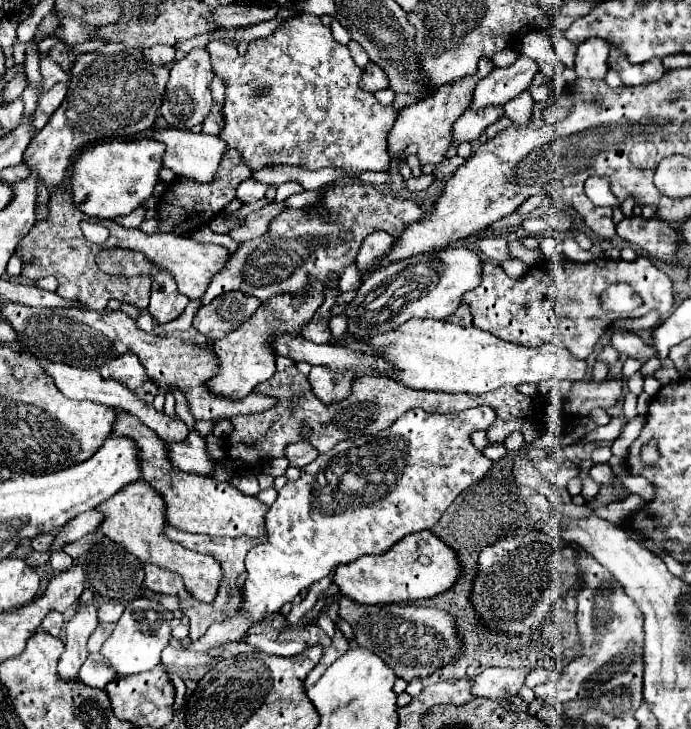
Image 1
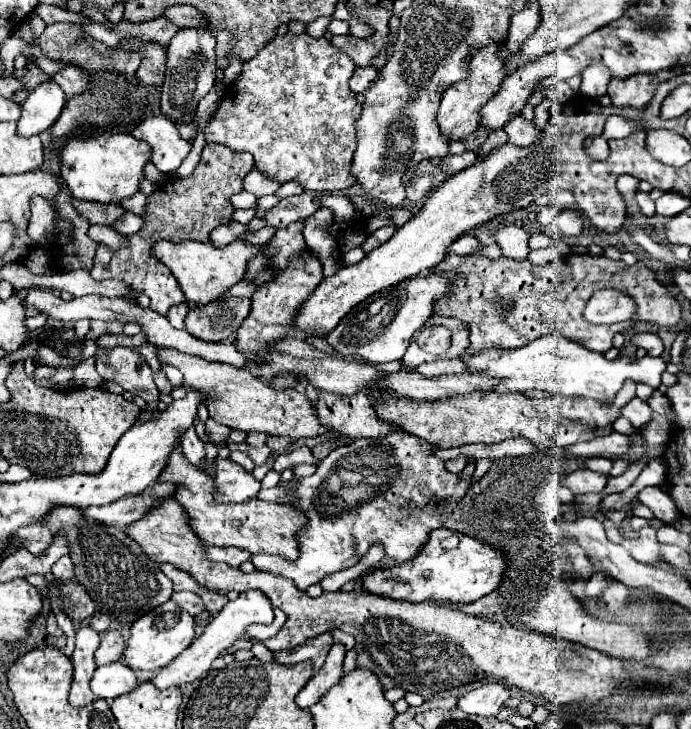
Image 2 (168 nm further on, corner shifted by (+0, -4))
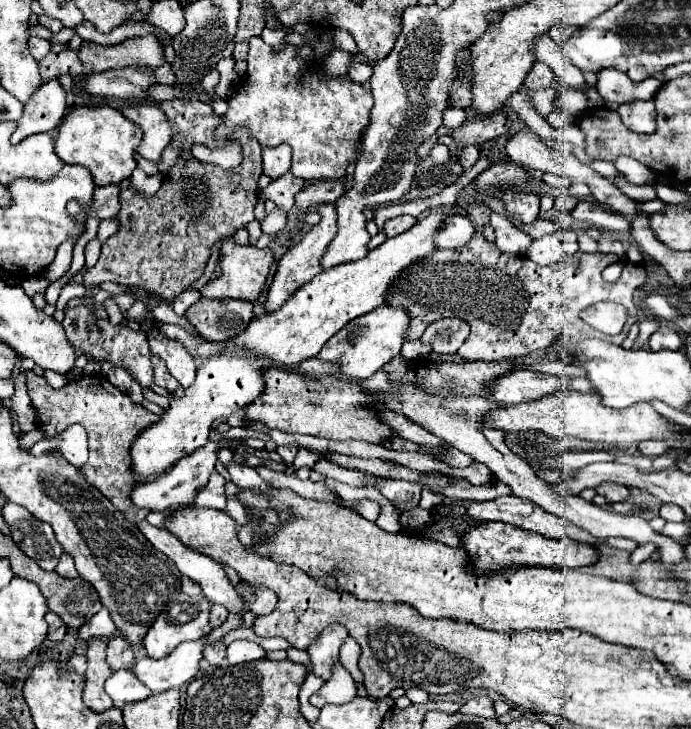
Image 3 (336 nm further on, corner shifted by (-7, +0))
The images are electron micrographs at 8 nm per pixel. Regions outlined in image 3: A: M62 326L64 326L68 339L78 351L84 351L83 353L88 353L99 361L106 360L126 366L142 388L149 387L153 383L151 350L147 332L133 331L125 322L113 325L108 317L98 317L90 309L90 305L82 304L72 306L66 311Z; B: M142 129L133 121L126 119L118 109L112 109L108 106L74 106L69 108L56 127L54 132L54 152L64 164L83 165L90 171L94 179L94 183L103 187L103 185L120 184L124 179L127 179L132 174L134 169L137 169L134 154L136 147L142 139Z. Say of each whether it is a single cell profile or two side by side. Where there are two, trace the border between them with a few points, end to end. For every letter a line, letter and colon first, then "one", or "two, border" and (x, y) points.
A: one
B: one

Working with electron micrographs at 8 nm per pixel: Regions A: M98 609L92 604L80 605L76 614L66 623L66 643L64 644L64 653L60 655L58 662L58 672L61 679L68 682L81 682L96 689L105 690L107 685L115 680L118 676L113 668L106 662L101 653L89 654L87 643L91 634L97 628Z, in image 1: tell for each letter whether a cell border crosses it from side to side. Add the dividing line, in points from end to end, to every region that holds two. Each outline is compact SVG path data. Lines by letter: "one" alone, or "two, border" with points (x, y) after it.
A: two, border (90, 654), (85, 658), (77, 672), (80, 681)

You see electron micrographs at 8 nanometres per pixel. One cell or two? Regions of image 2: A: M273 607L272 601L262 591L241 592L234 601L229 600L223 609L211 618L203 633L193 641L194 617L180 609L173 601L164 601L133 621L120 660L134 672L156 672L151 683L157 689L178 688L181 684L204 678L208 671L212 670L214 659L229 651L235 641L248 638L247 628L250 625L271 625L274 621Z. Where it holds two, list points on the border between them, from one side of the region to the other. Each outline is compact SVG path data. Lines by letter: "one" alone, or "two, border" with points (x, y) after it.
A: two, border (193, 641), (174, 659), (156, 672)

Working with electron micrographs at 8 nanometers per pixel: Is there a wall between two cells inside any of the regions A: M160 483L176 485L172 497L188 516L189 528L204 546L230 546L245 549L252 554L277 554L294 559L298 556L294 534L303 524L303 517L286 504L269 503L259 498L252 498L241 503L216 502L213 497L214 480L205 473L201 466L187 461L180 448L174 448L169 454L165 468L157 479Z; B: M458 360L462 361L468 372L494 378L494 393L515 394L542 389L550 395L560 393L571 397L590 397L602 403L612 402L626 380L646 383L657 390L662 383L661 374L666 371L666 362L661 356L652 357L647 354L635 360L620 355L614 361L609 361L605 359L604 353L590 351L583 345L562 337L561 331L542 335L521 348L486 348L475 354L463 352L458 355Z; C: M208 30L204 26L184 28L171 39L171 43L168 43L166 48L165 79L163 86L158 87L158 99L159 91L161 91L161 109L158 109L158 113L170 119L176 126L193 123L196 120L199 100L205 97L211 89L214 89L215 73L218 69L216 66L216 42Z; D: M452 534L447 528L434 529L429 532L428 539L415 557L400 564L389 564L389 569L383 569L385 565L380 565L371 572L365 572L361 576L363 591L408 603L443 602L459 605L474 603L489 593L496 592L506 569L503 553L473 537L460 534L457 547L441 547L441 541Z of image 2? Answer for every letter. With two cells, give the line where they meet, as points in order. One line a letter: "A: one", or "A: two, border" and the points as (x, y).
A: one
B: one
C: one
D: one

